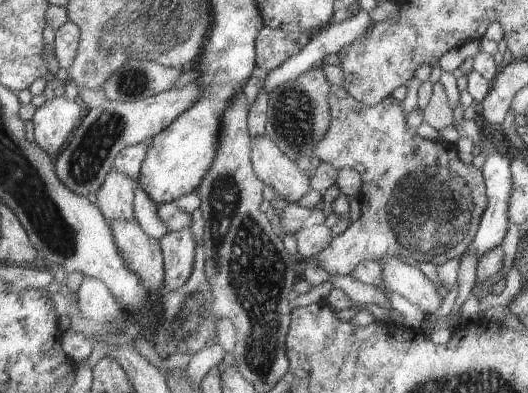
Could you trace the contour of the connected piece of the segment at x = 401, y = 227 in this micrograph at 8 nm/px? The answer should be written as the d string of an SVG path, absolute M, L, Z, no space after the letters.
M331 84L331 94L329 102L331 106L331 114L333 115L333 122L330 126L329 133L326 134L325 138L322 138L317 149L314 150L313 157L317 157L321 163L332 164L338 168L341 167L352 167L360 172L363 180L363 188L361 191L361 204L362 204L362 216L359 220L352 221L351 225L342 234L333 238L332 244L322 250L320 254L312 256L315 260L316 266L325 270L330 276L340 275L352 275L352 270L360 264L360 262L368 261L387 261L388 258L394 256L401 257L404 260L415 259L418 263L433 263L435 266L445 265L452 259L460 259L462 254L469 250L470 246L473 245L474 238L477 237L478 230L481 226L482 216L484 216L487 209L489 209L489 198L487 196L487 185L485 182L485 176L483 175L481 168L476 168L474 164L466 164L460 160L458 156L457 146L450 144L445 141L432 142L432 140L425 140L420 138L418 134L412 132L406 124L406 113L402 108L402 101L399 102L396 98L386 98L386 101L380 102L377 106L366 106L362 102L358 102L352 94L348 93L348 90L344 86L336 86Z

